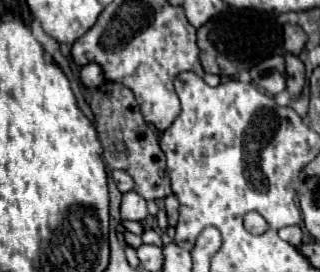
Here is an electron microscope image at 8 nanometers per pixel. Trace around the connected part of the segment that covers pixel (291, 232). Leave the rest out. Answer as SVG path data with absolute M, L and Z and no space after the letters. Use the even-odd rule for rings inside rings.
M285 226L279 230L279 236L289 242L291 246L299 246L301 244L301 238L303 238L303 232L299 226Z

